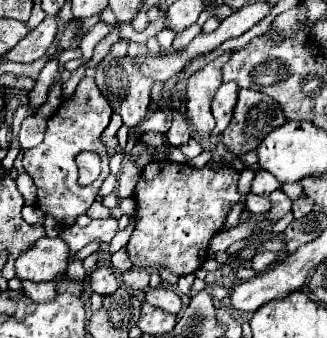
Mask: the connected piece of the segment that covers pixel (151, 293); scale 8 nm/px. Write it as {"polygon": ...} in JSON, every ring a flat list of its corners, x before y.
{"polygon":[[150,288,146,292,146,302,170,314,178,314,182,308,182,298,176,292,166,290,166,288,156,288,156,290]]}

